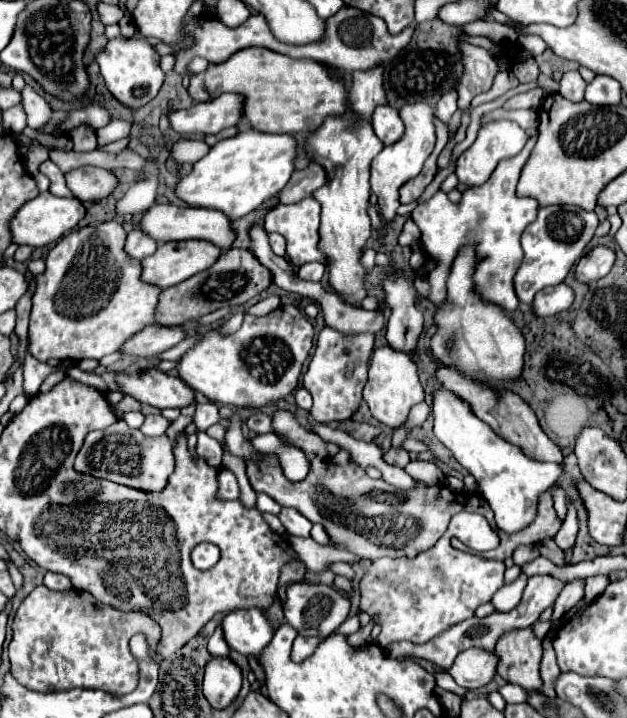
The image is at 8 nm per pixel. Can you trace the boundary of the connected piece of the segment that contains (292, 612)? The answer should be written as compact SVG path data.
M292 584L286 590L284 618L302 636L320 636L320 638L324 638L324 636L332 634L348 618L348 612L350 612L350 598L346 594L340 594L334 586Z

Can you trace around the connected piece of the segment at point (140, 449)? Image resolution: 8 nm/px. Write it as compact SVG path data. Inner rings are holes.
M118 420L106 430L94 430L86 436L84 446L76 456L74 468L78 472L104 478L116 484L124 484L136 490L162 492L168 484L170 474L176 470L176 458L166 436L148 438L140 430L132 430L124 420Z

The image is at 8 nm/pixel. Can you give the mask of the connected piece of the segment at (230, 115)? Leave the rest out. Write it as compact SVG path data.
M222 94L214 100L200 102L188 110L176 110L168 118L172 128L182 134L218 134L238 126L244 120L244 98L238 94Z

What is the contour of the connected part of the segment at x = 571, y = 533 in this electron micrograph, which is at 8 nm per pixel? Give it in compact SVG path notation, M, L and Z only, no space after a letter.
M566 500L566 506L568 506L568 514L566 514L566 520L558 532L558 536L554 538L556 544L562 548L562 550L570 550L576 542L576 534L578 534L578 518L576 518L576 508L572 504L572 500Z

